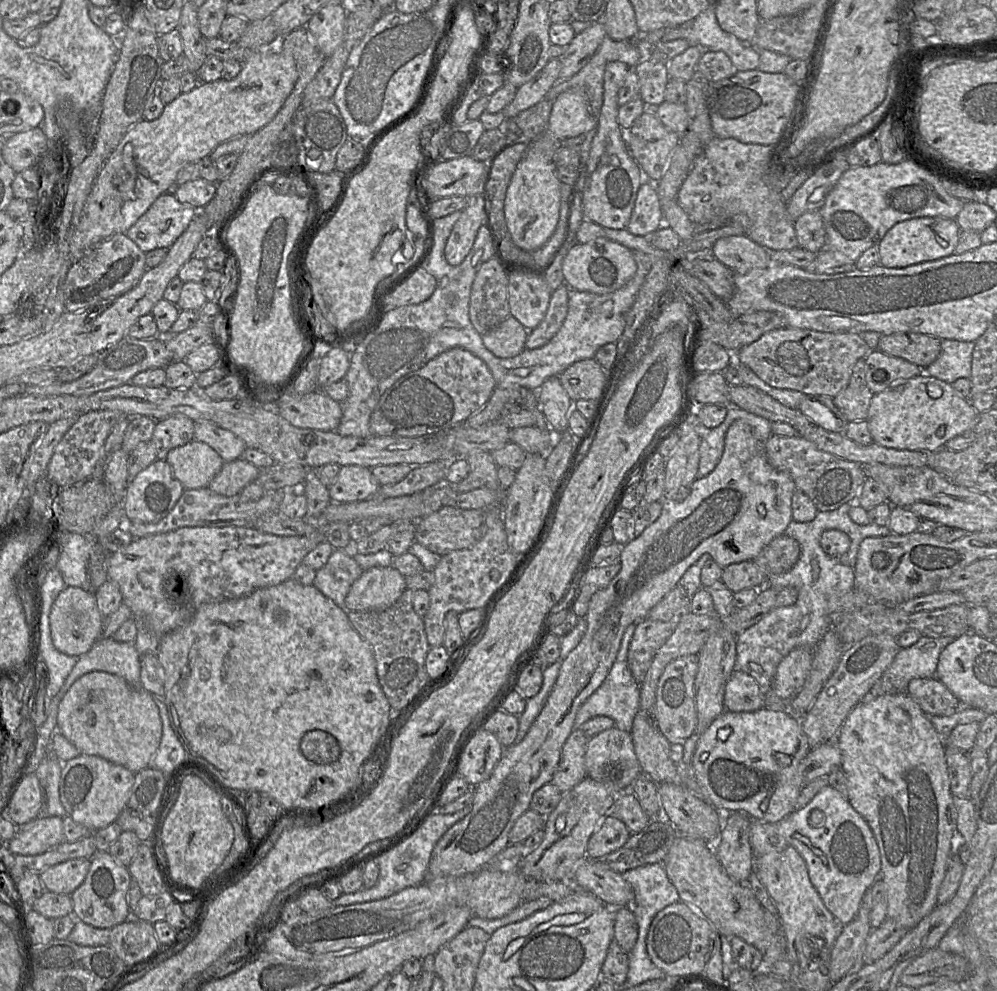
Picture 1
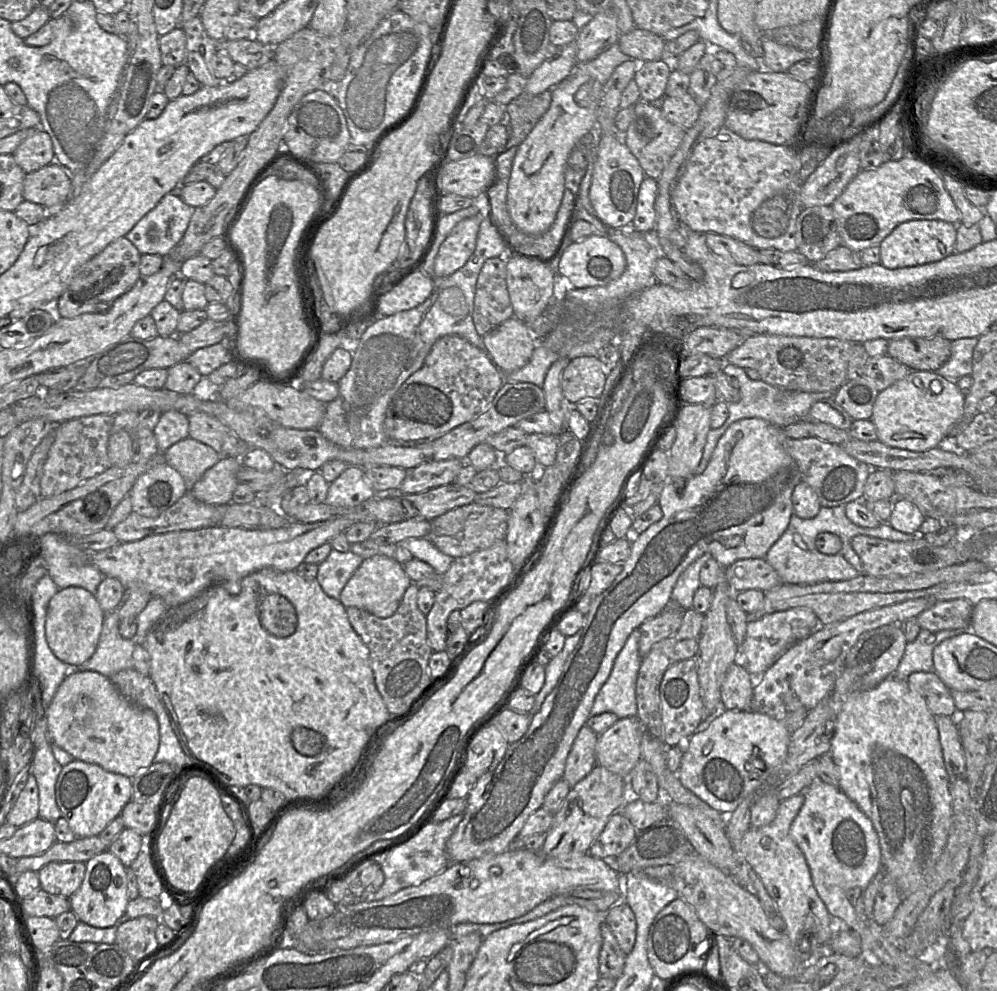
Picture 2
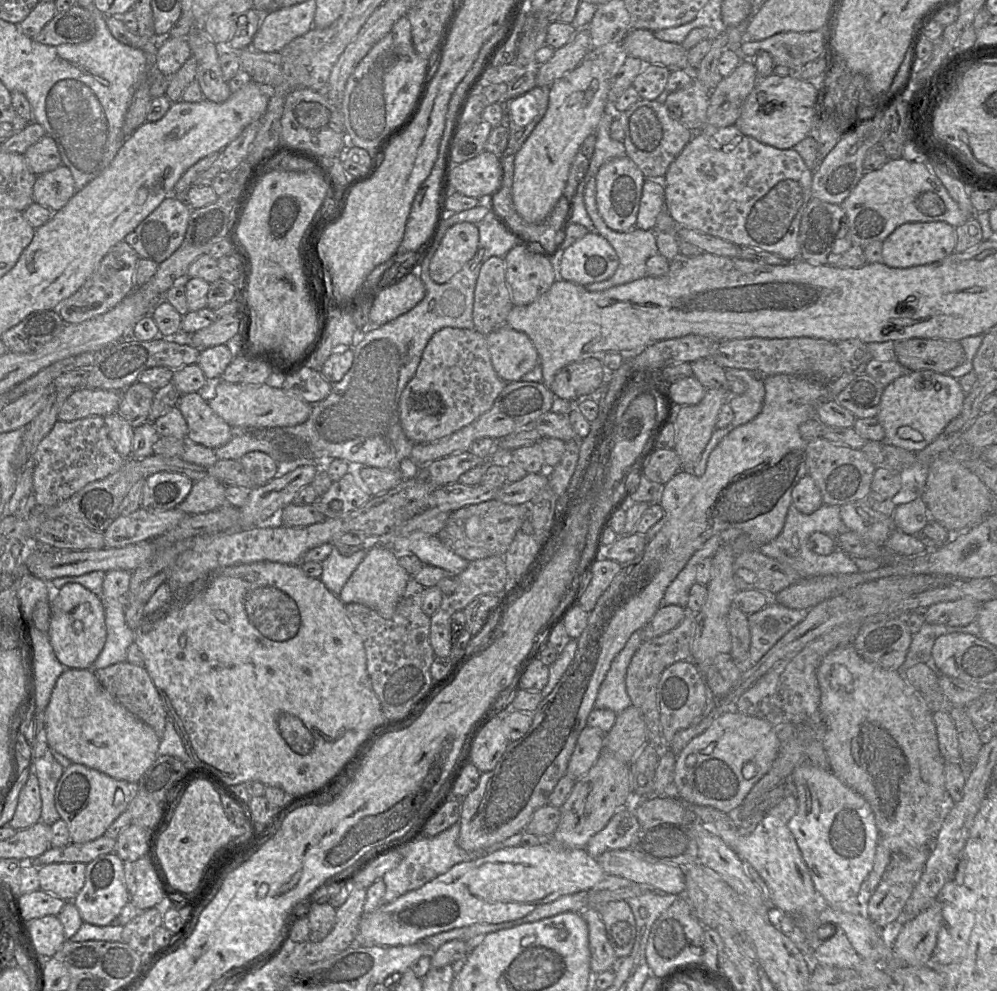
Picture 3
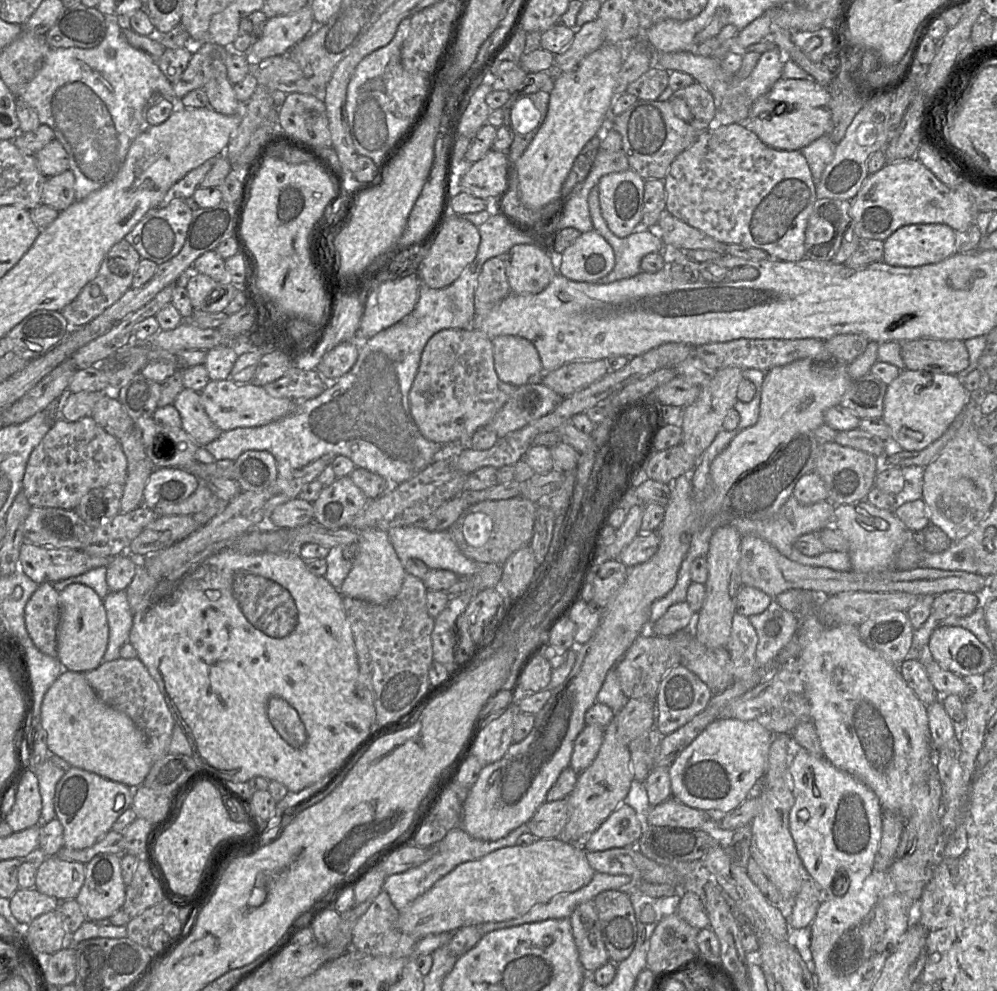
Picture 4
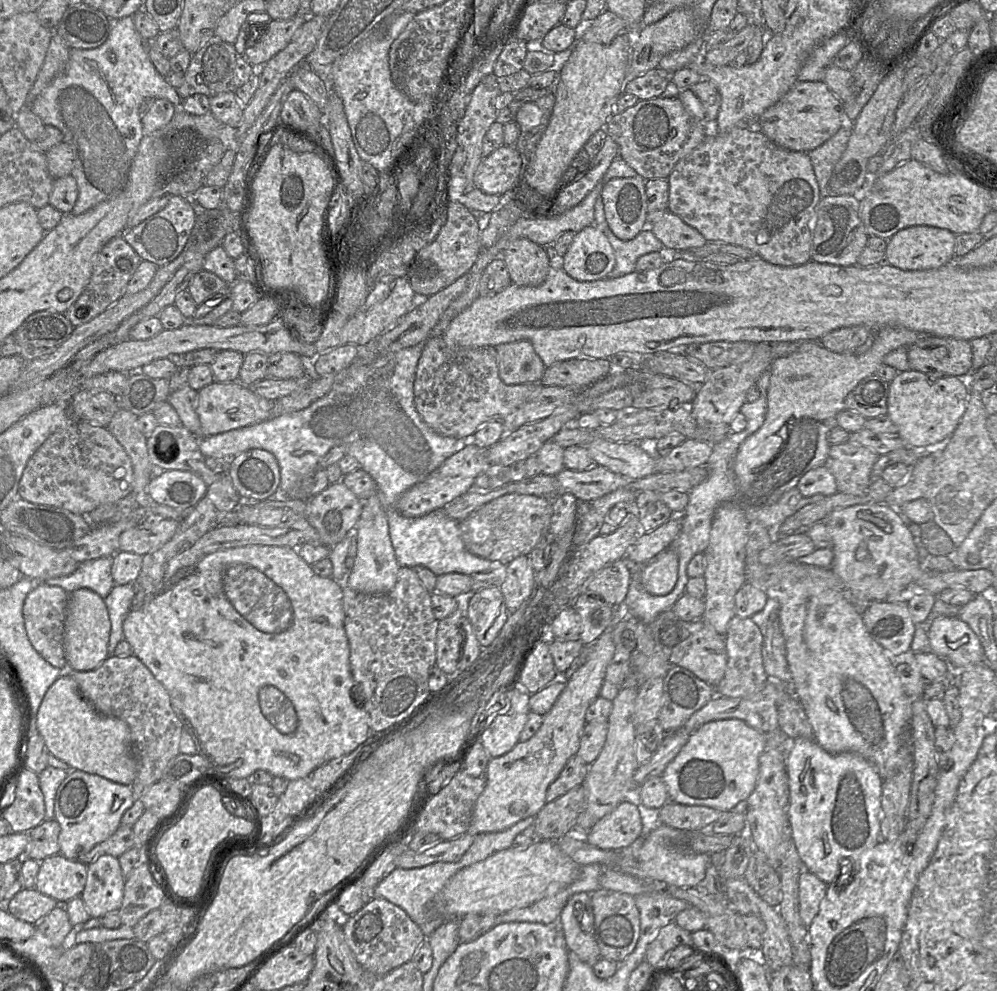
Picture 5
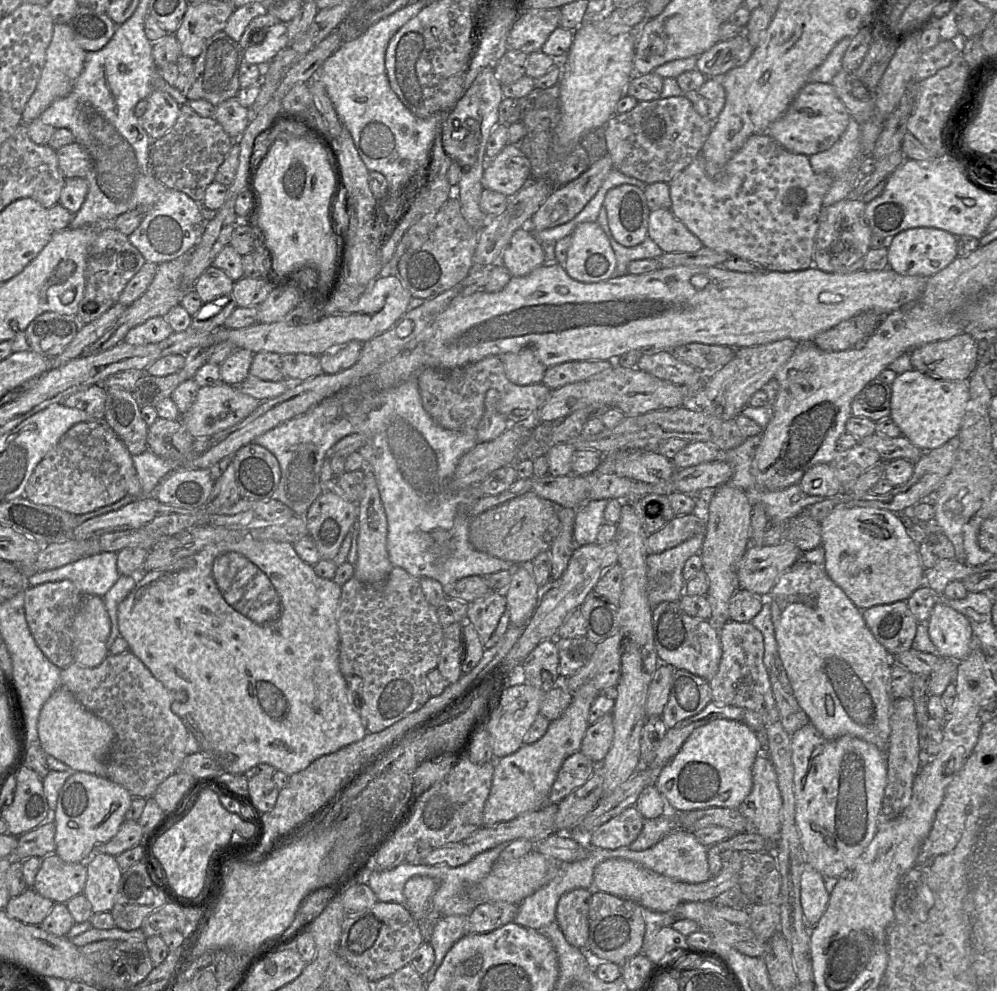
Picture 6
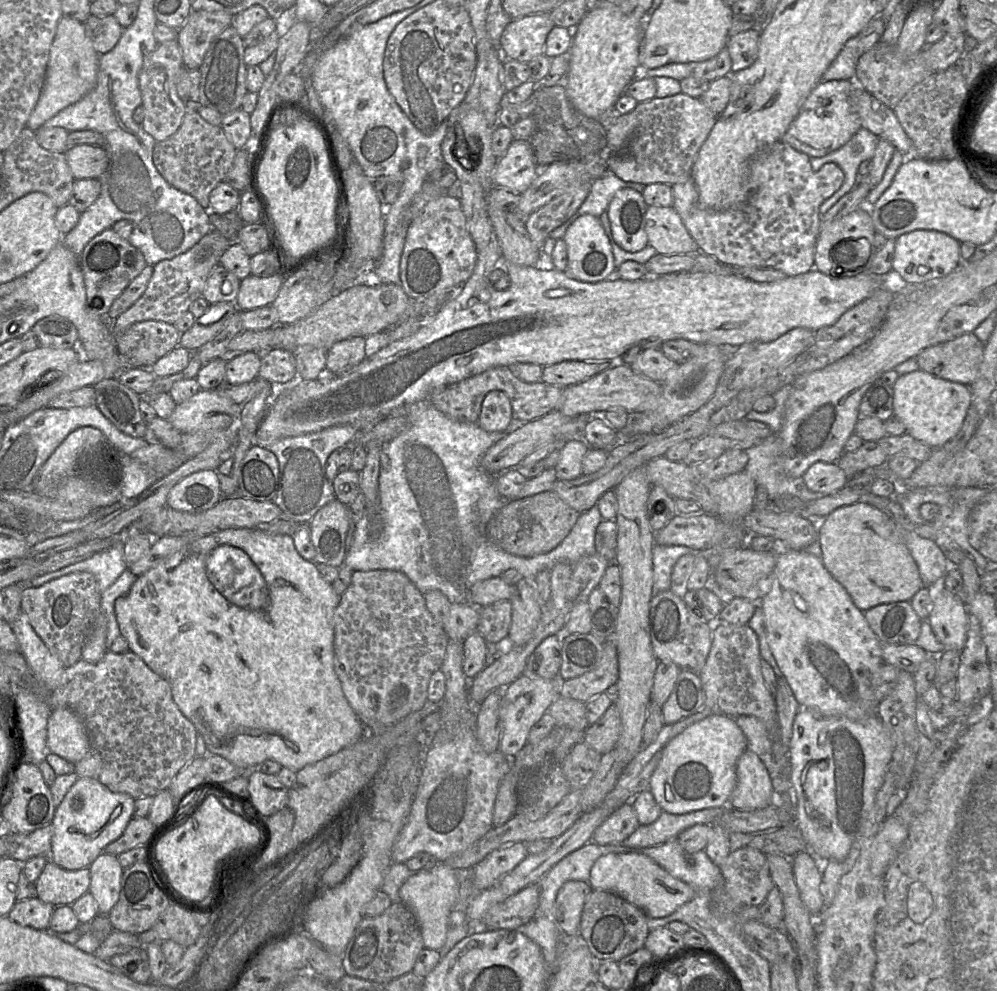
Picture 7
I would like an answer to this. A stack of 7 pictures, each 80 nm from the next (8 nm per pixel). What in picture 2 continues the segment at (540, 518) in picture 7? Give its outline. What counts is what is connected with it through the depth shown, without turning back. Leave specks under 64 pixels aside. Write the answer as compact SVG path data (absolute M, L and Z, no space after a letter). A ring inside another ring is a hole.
M473 502L432 519L430 524L431 530L423 538L431 542L442 553L452 558L459 558L487 549L496 541L505 539L508 529L508 511Z

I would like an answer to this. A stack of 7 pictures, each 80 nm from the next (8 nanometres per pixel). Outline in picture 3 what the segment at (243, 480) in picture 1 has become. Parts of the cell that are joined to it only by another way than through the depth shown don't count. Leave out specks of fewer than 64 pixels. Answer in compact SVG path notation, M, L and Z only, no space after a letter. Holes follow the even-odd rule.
M214 477L195 481L190 493L177 506L188 515L206 513L227 504L226 485Z

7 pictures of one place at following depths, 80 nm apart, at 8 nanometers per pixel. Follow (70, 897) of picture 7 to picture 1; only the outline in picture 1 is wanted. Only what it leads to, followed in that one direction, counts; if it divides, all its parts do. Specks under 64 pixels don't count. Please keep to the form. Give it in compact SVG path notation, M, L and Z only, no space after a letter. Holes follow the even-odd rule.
M74 858L47 868L39 875L45 890L71 895L84 881L90 861L89 858Z

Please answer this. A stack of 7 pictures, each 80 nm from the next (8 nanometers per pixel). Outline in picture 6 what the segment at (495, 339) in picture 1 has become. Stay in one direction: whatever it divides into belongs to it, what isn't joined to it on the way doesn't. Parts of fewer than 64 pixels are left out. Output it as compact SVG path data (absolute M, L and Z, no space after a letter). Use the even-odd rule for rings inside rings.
M531 348L499 356L503 362L506 377L514 384L529 385L541 383L547 369L535 356Z

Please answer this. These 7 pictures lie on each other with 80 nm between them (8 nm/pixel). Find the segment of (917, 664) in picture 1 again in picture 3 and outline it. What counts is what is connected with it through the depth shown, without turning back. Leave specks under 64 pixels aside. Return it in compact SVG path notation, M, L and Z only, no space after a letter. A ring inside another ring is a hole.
M976 619L966 626L947 626L925 622L921 629L913 635L905 662L900 671L905 671L919 663L927 664L936 670L931 656L933 644L941 635L950 633L968 633L981 638L980 628Z

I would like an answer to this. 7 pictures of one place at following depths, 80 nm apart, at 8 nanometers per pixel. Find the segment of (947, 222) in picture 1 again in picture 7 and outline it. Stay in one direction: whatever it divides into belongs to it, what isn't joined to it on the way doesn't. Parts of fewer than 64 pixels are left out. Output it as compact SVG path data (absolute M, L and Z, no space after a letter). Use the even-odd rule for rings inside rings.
M914 230L895 239L892 270L907 284L921 284L951 273L961 263L960 242L936 230Z

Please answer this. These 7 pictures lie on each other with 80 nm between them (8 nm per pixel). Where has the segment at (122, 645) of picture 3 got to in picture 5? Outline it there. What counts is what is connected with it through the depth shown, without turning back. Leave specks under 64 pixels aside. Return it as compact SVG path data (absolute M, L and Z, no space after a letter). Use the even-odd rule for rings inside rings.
M132 583L115 585L104 599L111 622L108 657L114 655L118 643L124 640L123 622L130 611L135 596Z

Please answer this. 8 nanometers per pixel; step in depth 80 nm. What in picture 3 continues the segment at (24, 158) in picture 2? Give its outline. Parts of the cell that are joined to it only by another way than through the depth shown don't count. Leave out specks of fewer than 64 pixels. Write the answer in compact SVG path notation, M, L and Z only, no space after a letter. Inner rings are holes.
M48 135L31 145L23 156L30 171L36 176L52 171L62 165L57 144Z

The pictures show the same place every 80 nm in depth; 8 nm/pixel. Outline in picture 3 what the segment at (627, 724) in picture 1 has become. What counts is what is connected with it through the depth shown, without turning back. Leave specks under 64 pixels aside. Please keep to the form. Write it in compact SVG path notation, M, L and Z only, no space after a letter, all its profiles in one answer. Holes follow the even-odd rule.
M643 630L635 631L624 648L613 659L594 704L597 709L610 709L617 714L632 705L626 690L626 672L631 659L643 642Z

